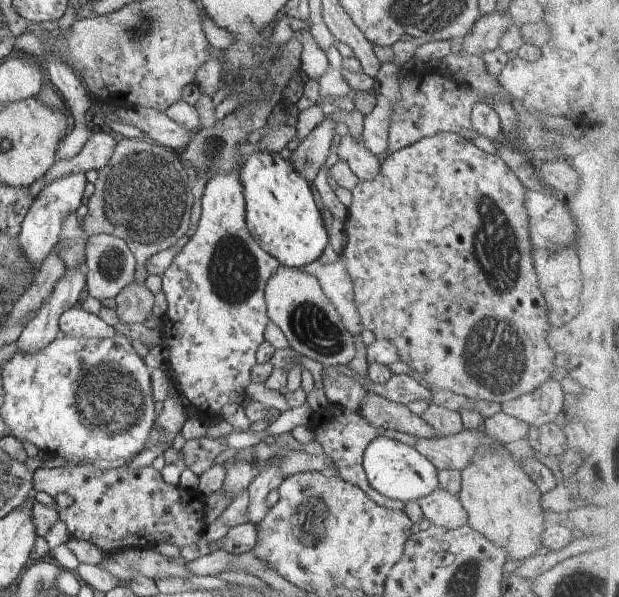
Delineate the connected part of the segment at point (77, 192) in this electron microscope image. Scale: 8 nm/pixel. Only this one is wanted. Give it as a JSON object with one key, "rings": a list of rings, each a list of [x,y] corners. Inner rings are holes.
{"rings":[[[72,171],[67,176],[54,180],[40,190],[38,197],[33,201],[28,213],[25,215],[16,240],[19,253],[36,270],[34,271],[35,278],[43,261],[51,254],[59,242],[63,219],[69,213],[76,212],[78,207],[80,207],[86,182],[84,174],[74,174]]]}

